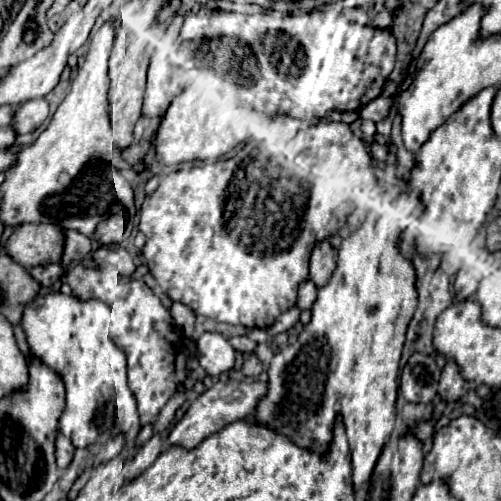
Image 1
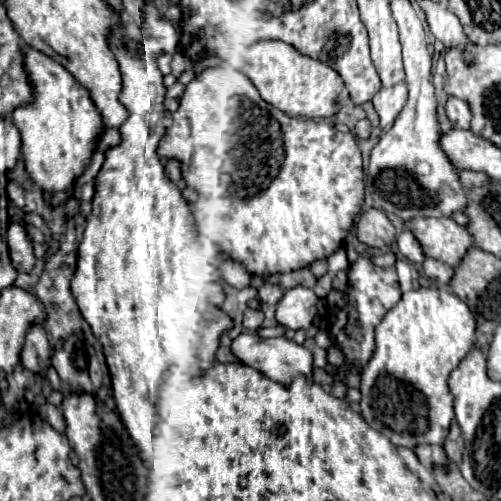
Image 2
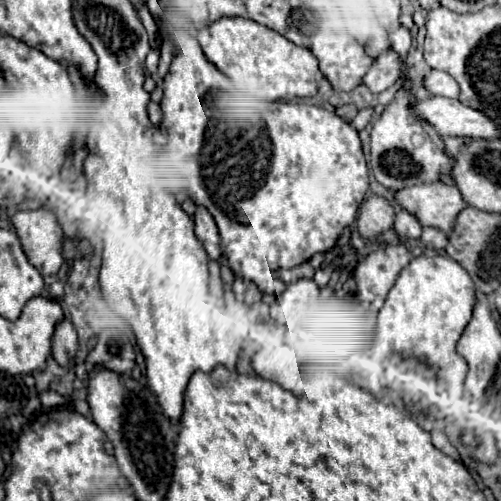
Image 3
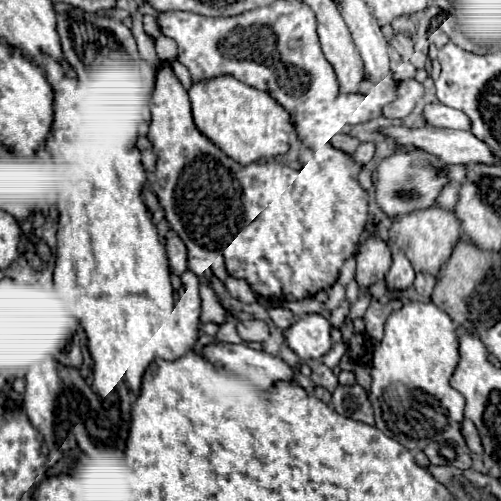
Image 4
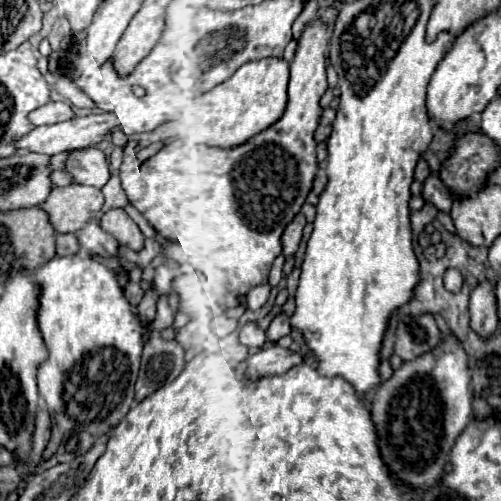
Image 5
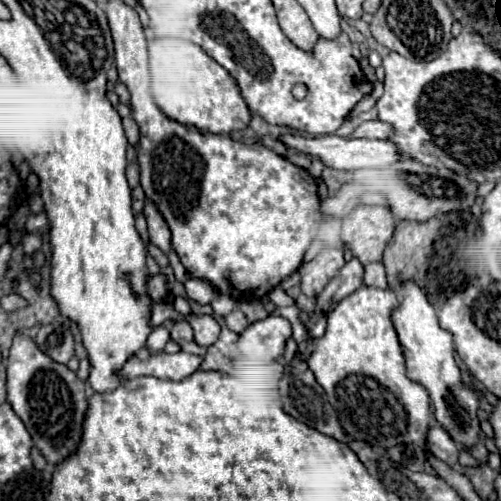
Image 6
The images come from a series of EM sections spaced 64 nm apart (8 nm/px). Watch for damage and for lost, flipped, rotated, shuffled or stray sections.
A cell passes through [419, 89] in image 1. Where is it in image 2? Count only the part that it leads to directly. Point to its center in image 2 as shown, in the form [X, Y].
[59, 18]

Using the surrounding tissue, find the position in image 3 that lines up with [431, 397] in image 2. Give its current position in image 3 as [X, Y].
[439, 371]

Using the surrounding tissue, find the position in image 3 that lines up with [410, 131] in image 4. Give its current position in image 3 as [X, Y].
[397, 101]

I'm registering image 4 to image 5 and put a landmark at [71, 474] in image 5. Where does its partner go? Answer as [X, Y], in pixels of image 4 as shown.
[451, 475]

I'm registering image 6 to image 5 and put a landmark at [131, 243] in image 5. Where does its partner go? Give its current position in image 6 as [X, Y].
[318, 283]

